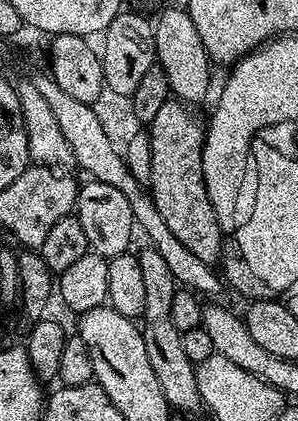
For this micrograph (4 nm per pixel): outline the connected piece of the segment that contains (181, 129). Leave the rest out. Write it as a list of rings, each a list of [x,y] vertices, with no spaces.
[[[171,99],[156,111],[156,119],[148,122],[152,151],[152,175],[148,192],[172,235],[204,263],[217,266],[222,260],[224,234],[216,219],[216,211],[208,199],[202,174],[202,148],[206,142],[206,125],[190,105]]]

